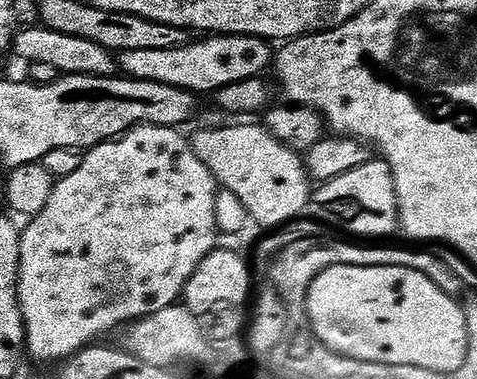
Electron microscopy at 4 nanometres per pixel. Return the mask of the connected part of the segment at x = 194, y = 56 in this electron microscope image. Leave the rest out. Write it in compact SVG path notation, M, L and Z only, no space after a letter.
M207 35L199 40L203 41L192 40L169 51L125 51L118 54L117 65L133 81L165 83L196 95L214 95L233 83L263 77L272 68L273 45L262 37Z

